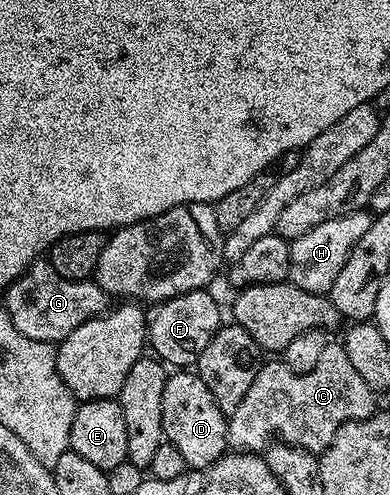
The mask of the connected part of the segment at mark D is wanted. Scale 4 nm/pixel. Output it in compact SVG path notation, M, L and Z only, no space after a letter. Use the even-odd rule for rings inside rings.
M178 369L167 374L164 393L160 397L162 433L165 442L176 445L187 468L208 469L217 459L227 454L226 424L228 416L216 405L208 385L190 369Z

